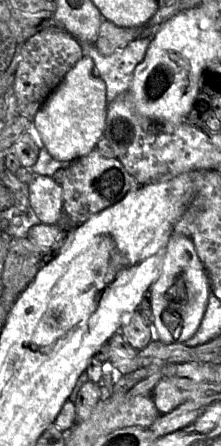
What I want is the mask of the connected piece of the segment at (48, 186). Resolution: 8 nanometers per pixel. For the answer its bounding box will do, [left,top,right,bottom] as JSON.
[28,175,62,225]

